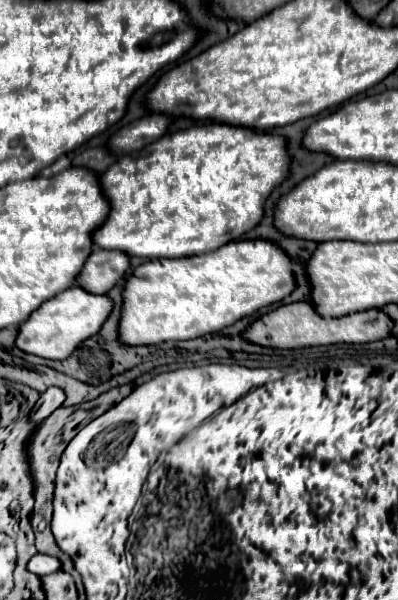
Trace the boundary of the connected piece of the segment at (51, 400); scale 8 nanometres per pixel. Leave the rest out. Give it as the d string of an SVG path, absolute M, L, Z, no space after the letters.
M52 386L52 388L48 388L46 392L42 392L42 394L40 394L40 400L36 402L36 406L34 406L32 414L30 414L32 422L40 424L44 418L48 418L48 414L52 414L56 408L60 408L64 400L66 400L66 394L64 394L64 390L58 388L58 386Z

